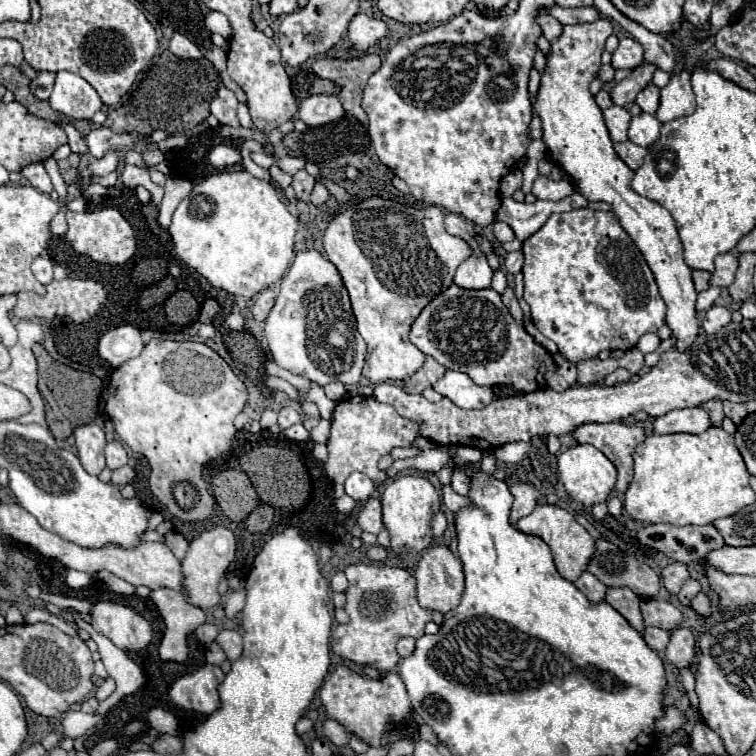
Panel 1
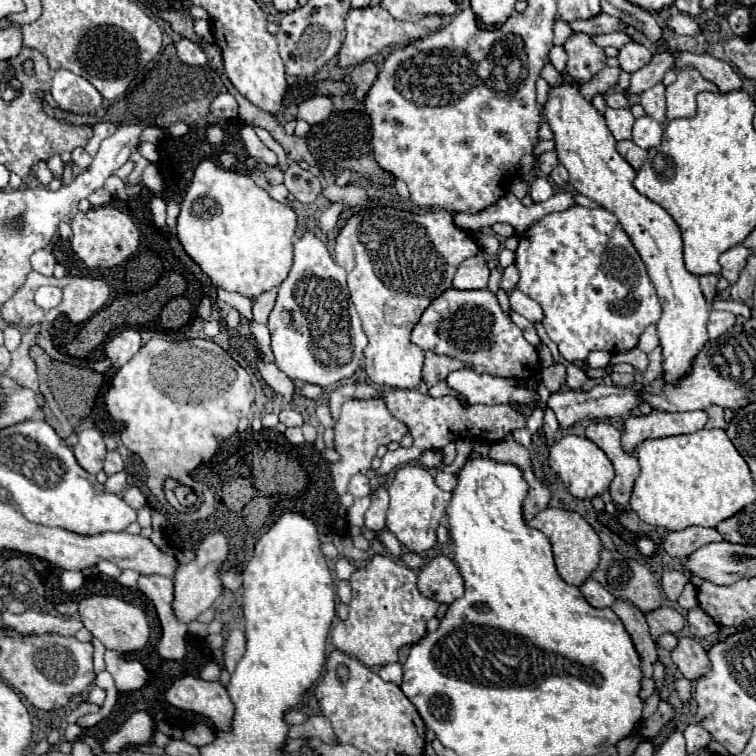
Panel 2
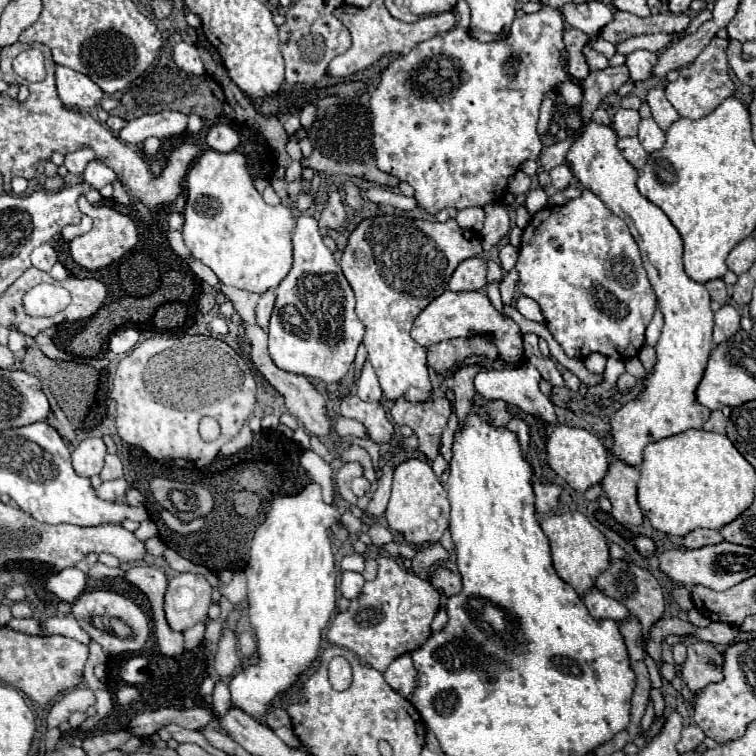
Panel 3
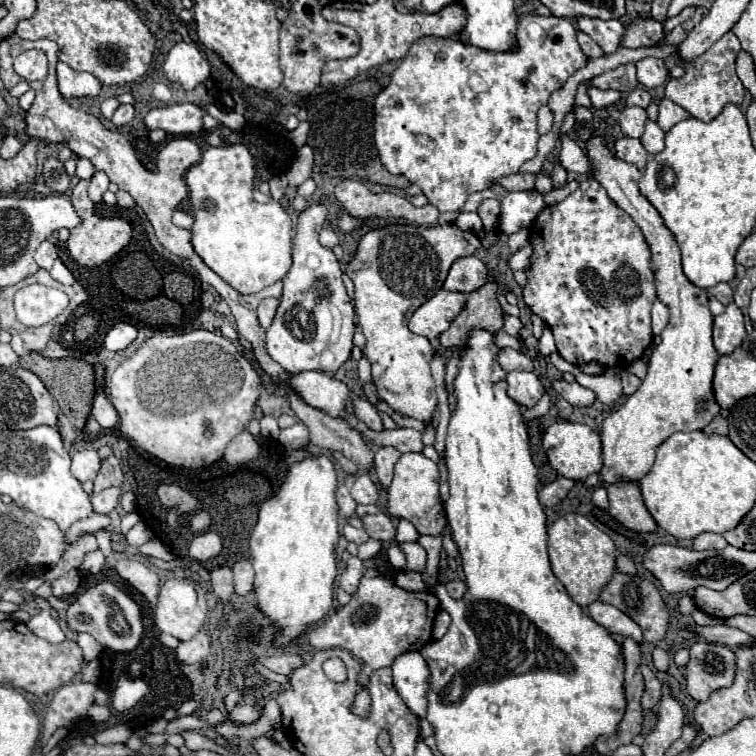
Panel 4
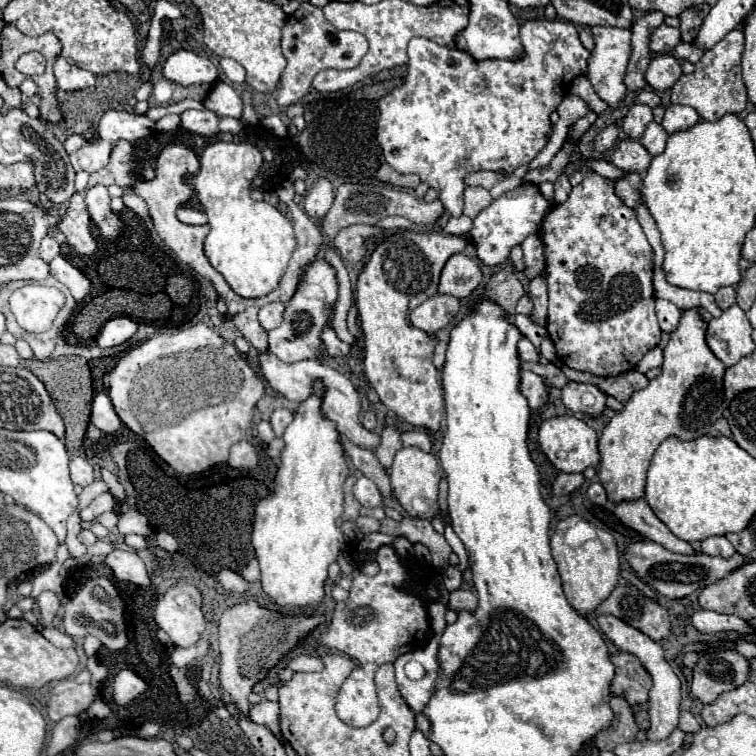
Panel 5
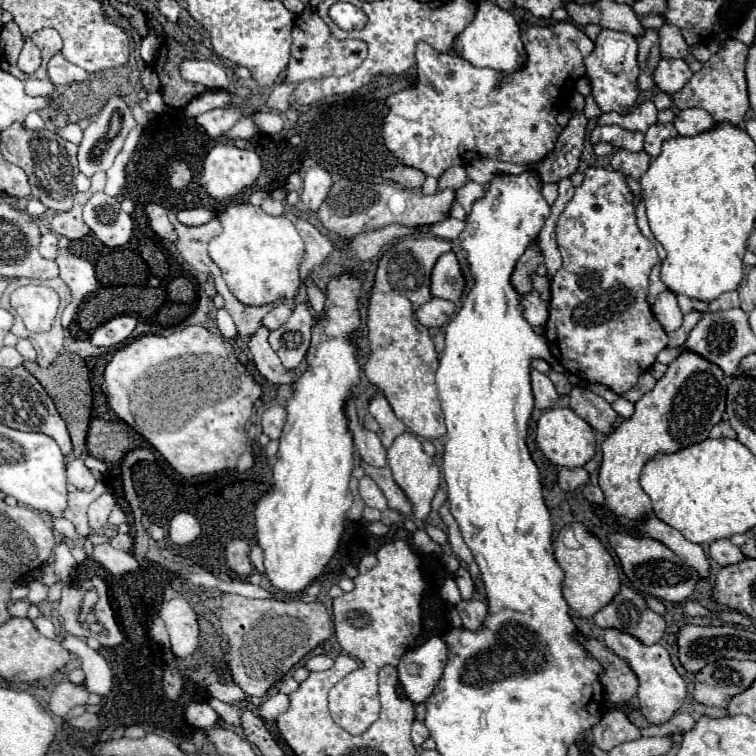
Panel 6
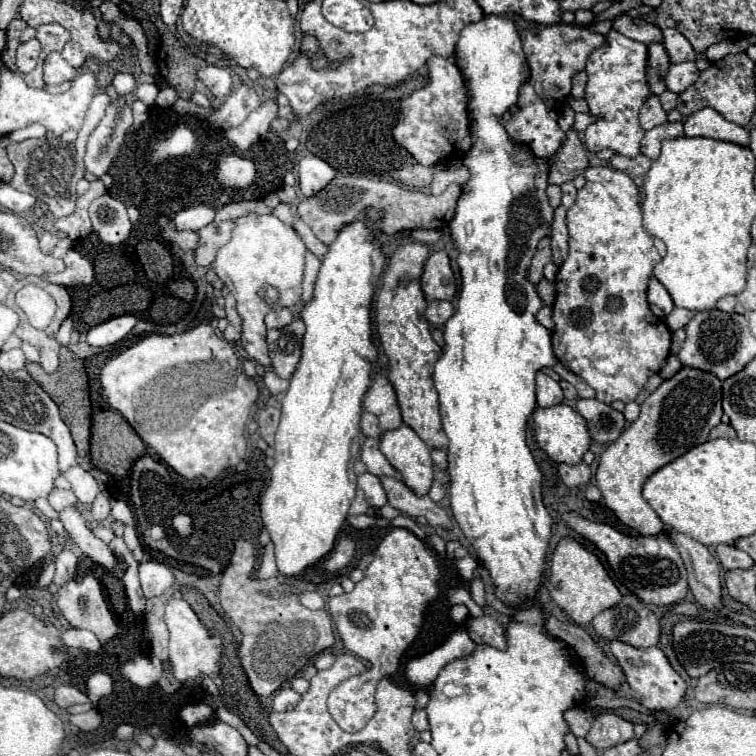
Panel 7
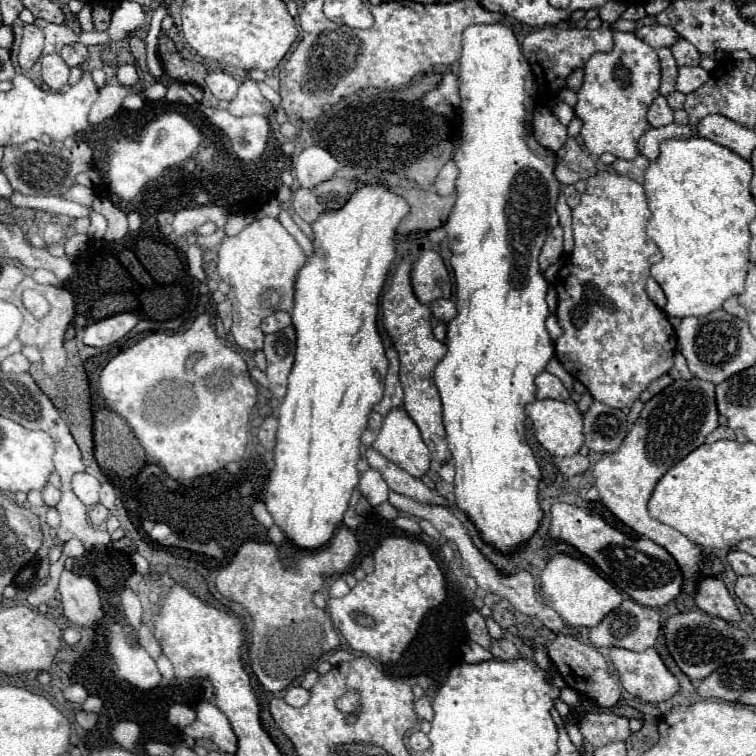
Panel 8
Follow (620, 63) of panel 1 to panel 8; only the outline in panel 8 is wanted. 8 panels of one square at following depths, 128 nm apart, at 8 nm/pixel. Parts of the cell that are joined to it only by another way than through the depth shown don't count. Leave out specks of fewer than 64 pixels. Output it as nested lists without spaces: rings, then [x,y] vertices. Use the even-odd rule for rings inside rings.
[[[682,66],[682,68],[678,68],[676,90],[682,94],[690,94],[696,88],[700,88],[708,78],[710,78],[710,74],[706,70],[702,70],[700,66]]]

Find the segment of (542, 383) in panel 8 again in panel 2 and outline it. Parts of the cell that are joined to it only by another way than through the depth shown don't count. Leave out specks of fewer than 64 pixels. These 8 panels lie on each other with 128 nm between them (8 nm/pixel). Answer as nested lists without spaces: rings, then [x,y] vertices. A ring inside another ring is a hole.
[[[470,368],[452,372],[446,378],[446,382],[458,394],[458,400],[466,406],[474,406],[474,404],[494,406],[494,404],[508,404],[508,402],[536,404],[538,402],[538,394],[528,388],[516,386],[516,380],[482,376]],[[546,408],[546,416],[544,416],[544,426],[542,426],[542,430],[544,430],[544,436],[546,436],[548,446],[554,446],[554,442],[556,442],[556,432],[558,432],[558,422],[556,422],[554,412],[550,412],[548,408]]]

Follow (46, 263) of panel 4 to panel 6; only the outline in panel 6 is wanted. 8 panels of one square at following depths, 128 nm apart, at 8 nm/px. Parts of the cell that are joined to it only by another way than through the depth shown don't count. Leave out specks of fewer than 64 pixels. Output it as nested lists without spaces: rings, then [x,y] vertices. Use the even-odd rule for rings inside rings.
[[[46,232],[46,234],[42,236],[40,254],[42,254],[44,258],[50,258],[50,260],[54,260],[54,258],[58,256],[58,234]]]

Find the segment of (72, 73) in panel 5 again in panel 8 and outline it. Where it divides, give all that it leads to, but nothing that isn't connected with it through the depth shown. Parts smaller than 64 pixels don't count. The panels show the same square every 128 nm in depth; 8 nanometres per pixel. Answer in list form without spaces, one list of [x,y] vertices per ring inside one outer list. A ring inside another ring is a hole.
[[[48,54],[42,58],[42,80],[52,88],[58,90],[68,82],[70,68],[60,58],[60,54]]]

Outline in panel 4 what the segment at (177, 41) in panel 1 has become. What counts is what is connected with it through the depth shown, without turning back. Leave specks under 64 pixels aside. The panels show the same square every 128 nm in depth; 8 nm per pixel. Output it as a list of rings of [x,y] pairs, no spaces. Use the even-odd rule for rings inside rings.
[[[180,42],[168,52],[164,76],[172,82],[180,82],[186,90],[192,90],[210,76],[210,64],[196,46]]]

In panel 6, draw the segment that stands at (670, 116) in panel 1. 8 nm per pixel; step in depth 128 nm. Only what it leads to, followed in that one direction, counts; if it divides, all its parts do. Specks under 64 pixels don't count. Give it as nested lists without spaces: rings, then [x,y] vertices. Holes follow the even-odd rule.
[[[730,38],[722,50],[718,50],[708,62],[702,64],[702,70],[696,72],[688,84],[672,94],[672,102],[676,108],[704,108],[714,122],[728,120],[732,124],[740,124],[748,112],[748,92],[746,92],[746,78],[744,78],[744,66],[746,66],[748,46],[736,38]]]

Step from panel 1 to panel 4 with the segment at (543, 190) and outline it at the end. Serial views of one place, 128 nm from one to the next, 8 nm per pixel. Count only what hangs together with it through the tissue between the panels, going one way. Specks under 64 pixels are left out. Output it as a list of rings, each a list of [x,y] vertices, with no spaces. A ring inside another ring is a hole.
[[[536,190],[528,192],[508,192],[502,198],[502,216],[500,216],[500,232],[514,234],[520,228],[528,228],[538,212],[544,208],[544,198]]]

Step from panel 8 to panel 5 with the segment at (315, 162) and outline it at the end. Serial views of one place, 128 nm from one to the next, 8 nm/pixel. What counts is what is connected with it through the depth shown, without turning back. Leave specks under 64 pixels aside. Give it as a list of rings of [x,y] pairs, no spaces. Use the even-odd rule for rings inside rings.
[[[316,180],[304,198],[304,210],[310,218],[324,218],[334,200],[332,184],[328,180]]]

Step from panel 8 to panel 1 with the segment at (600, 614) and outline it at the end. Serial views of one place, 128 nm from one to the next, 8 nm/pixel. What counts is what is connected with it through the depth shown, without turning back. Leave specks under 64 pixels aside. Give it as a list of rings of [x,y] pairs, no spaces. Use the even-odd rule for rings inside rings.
[[[538,504],[532,514],[520,518],[514,526],[520,532],[526,532],[526,534],[542,538],[550,546],[550,550],[552,550],[554,564],[556,564],[560,576],[570,580],[570,582],[574,582],[586,570],[586,564],[590,562],[590,556],[594,554],[594,538],[574,520],[574,516],[570,512],[566,512],[560,506]]]

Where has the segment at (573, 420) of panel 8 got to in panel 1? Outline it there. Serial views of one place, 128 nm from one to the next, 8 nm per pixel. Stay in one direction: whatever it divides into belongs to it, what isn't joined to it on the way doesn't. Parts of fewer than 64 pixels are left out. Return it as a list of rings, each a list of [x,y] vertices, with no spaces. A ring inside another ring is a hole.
[[[578,444],[558,456],[558,472],[566,492],[584,506],[592,508],[596,504],[604,504],[616,486],[616,468],[614,464],[594,446]]]

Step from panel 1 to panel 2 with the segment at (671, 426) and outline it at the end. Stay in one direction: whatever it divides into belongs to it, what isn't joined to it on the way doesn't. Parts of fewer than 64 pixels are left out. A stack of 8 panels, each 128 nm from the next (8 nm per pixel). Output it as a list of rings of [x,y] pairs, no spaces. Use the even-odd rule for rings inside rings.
[[[652,410],[648,416],[630,416],[624,424],[622,448],[632,454],[634,448],[648,438],[694,434],[704,428],[706,420],[708,416],[704,410],[674,412],[674,414]]]

